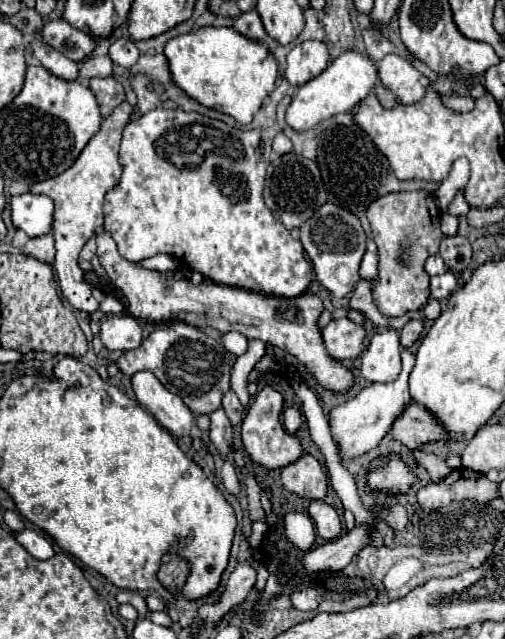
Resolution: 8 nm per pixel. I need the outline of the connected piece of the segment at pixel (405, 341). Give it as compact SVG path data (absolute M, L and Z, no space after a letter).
M410 320L406 326L400 330L400 344L404 348L410 348L422 334L422 320Z

